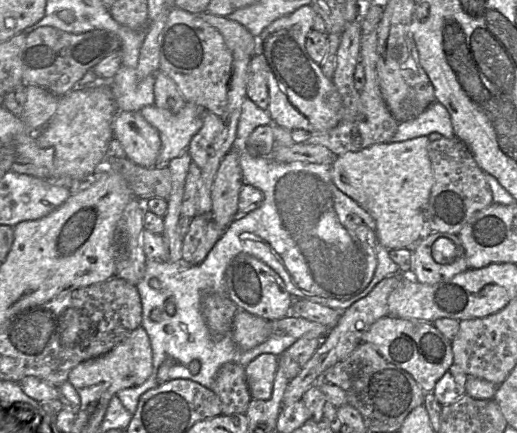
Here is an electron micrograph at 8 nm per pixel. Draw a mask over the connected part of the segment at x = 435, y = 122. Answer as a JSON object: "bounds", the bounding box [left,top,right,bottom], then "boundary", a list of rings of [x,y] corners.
{"bounds":[391,101,454,142],"boundary":[[[438,101],[431,103],[417,118],[398,124],[391,142],[402,142],[437,132],[445,138],[453,138],[454,130],[447,109]]]}

